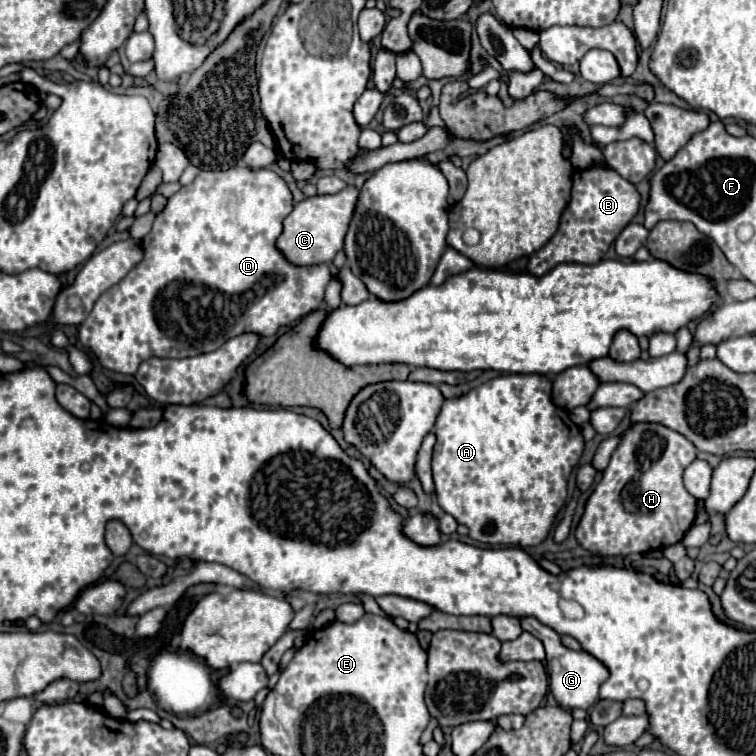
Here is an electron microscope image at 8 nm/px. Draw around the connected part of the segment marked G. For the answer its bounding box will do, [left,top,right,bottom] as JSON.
[522,618,608,710]

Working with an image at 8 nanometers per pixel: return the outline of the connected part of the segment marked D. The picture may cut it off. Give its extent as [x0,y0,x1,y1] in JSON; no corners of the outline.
[78,166,332,374]

